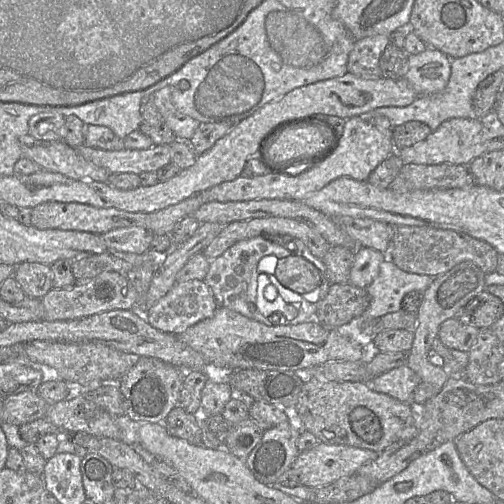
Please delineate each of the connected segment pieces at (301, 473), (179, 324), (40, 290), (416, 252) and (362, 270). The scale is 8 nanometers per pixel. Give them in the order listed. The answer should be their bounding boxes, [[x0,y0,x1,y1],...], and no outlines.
[[292,443,379,487],[144,279,217,335],[13,262,53,299],[388,226,498,277],[349,247,387,288]]

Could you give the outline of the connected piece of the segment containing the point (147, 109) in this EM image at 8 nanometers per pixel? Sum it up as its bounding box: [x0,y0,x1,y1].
[139,95,176,145]

